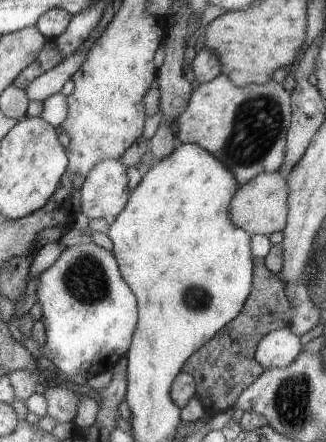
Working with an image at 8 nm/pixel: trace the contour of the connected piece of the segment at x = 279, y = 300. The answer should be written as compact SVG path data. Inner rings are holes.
M253 258L253 263L250 292L239 313L196 349L185 360L185 367L180 369L194 377L195 397L207 414L225 411L234 405L237 393L264 372L263 367L254 360L259 339L268 331L290 325L292 307L286 298L283 281L265 267L263 259Z

